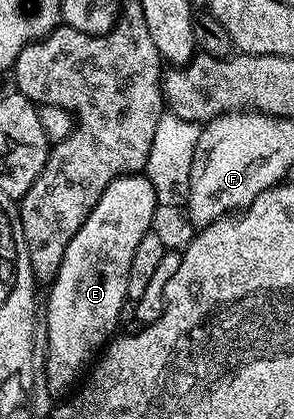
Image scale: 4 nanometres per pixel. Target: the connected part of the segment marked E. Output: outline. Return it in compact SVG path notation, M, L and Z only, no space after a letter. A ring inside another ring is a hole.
M144 174L120 176L105 187L91 214L87 214L87 222L83 222L75 238L71 238L67 254L63 254L63 262L59 266L57 276L51 282L50 288L53 289L49 292L49 305L46 308L44 305L43 308L45 340L49 343L49 353L45 356L45 380L49 383L51 391L61 392L68 384L76 385L94 363L95 353L104 349L118 331L116 328L119 328L121 307L127 298L131 258L135 258L135 250L143 234L147 234L154 227L153 215L156 212L159 212L159 205L149 179Z

